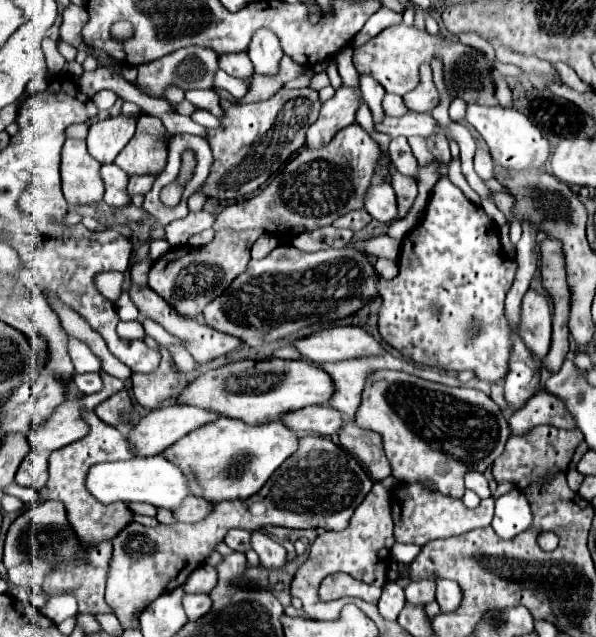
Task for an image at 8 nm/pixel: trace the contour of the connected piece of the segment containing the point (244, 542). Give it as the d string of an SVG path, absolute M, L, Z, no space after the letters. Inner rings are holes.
M230 530L224 538L224 542L232 548L232 550L238 550L238 552L246 553L252 548L252 532L248 530Z

